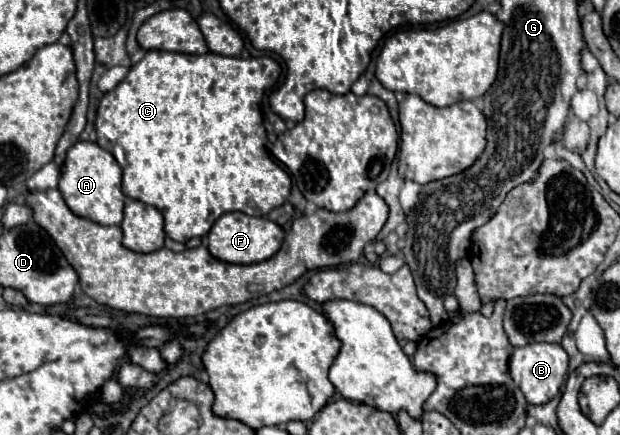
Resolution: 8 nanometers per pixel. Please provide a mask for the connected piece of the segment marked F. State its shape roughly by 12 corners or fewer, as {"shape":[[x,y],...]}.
{"shape":[[224,213],[208,233],[226,263],[270,259],[284,231],[266,217]]}

